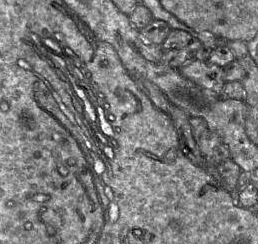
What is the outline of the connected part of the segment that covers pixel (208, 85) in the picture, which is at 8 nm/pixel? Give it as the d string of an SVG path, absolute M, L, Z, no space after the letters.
M191 59L178 70L182 76L193 81L200 87L210 91L214 95L220 95L225 83L220 66L208 60Z

